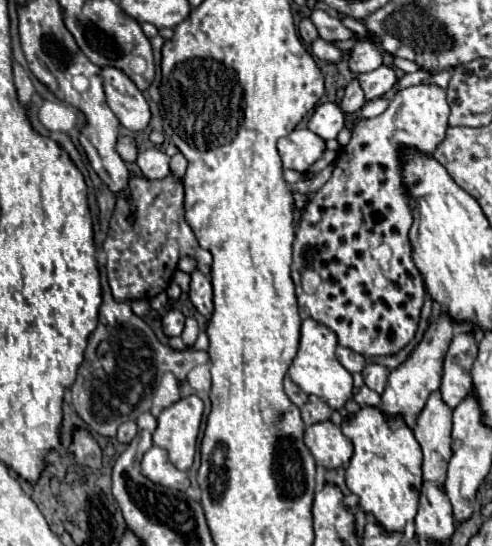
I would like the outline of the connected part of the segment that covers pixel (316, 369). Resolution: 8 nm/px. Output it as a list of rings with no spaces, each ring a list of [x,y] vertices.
[[[306,317],[302,321],[302,333],[300,333],[300,347],[298,353],[288,369],[288,375],[294,383],[300,385],[306,393],[314,393],[328,399],[328,405],[334,409],[342,409],[346,401],[352,397],[352,375],[338,363],[334,351],[338,347],[336,333],[328,329],[326,325],[320,325],[318,321]]]

